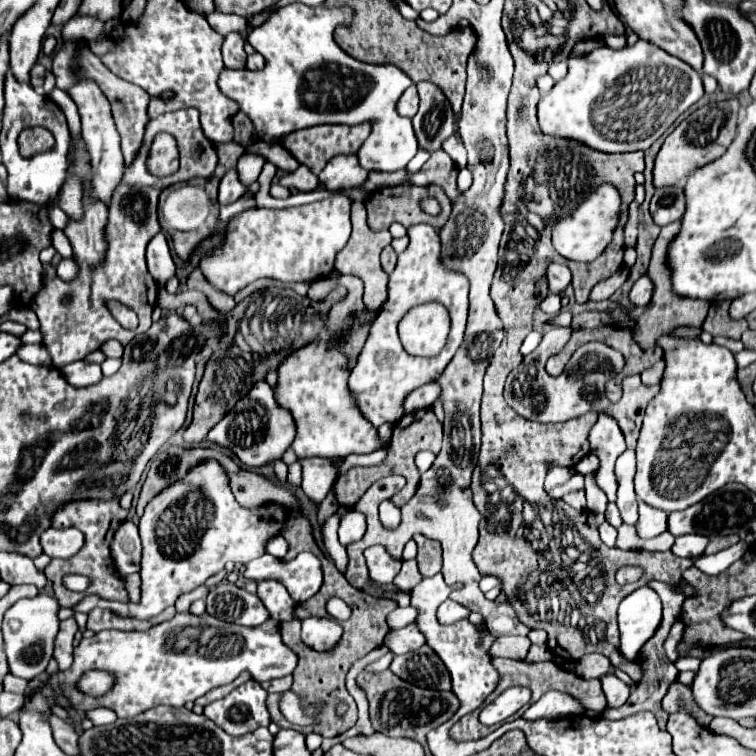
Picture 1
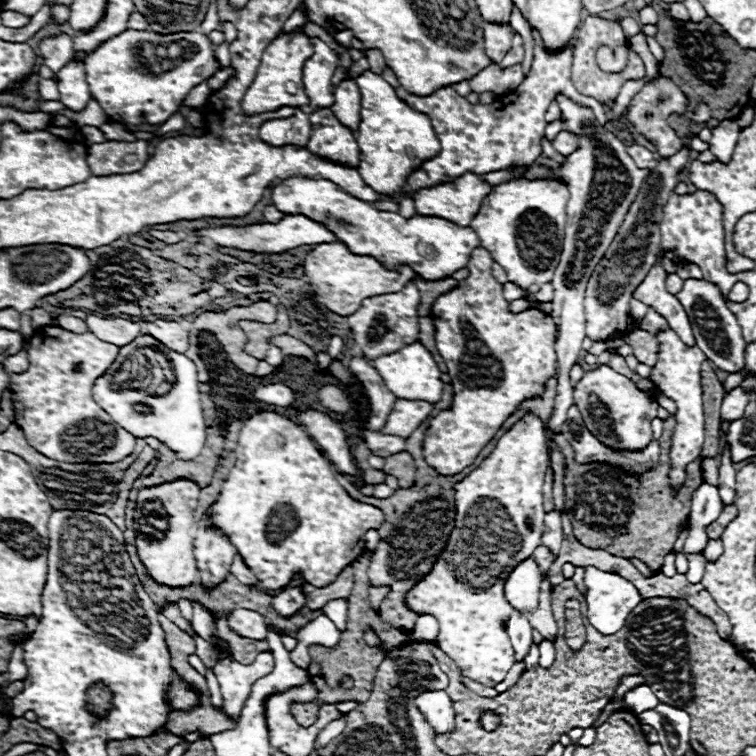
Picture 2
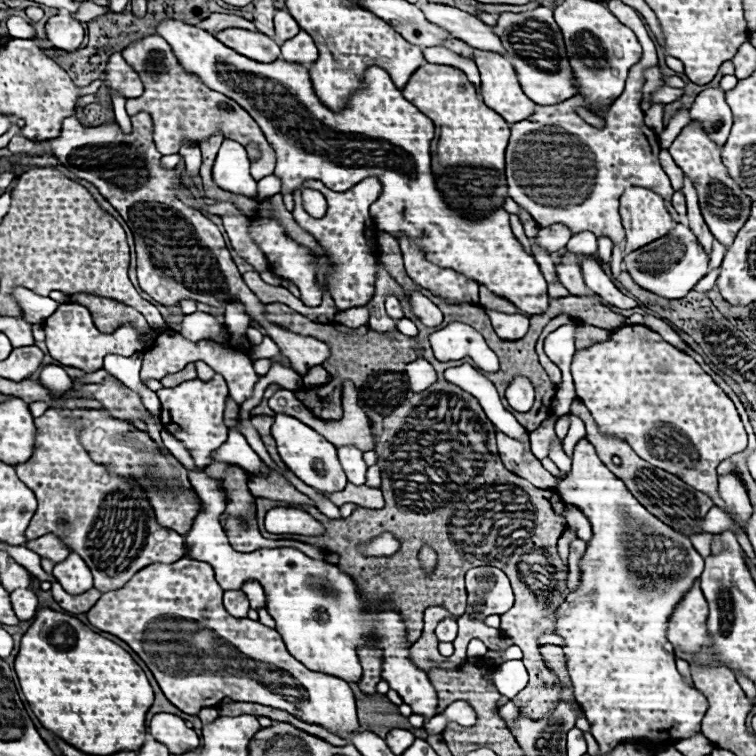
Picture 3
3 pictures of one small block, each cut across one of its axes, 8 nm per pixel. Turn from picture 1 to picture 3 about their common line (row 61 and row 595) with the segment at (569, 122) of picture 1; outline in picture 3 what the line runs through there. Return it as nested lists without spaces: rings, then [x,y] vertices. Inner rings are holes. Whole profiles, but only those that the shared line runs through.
[[[586,438],[576,444],[572,472],[560,480],[556,492],[566,504],[578,506],[588,516],[594,530],[580,562],[582,584],[576,592],[568,594],[566,602],[556,612],[556,634],[566,640],[564,654],[574,684],[574,696],[586,712],[590,732],[600,750],[610,752],[628,738],[668,746],[670,742],[698,734],[708,702],[696,688],[688,686],[676,670],[674,646],[666,638],[666,628],[674,606],[694,584],[694,578],[700,576],[704,558],[692,548],[688,536],[660,522],[628,492],[624,482],[600,462],[594,446]]]

